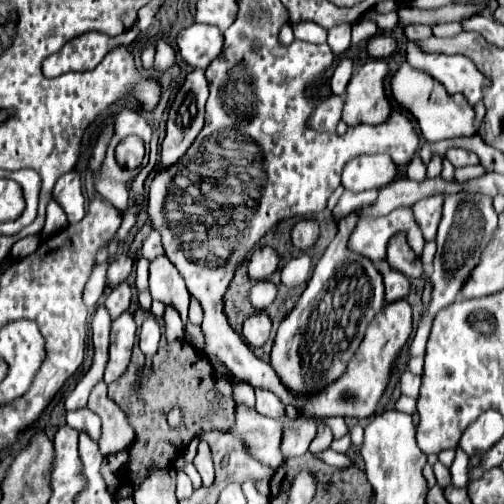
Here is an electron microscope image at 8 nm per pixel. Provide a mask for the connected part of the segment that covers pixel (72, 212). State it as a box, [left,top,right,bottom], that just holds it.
[53,169,83,225]

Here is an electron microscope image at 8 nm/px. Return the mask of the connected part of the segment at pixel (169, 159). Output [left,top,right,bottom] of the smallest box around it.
[161,69,209,169]

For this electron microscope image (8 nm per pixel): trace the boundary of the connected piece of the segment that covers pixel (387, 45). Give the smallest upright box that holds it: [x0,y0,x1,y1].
[367,35,395,59]

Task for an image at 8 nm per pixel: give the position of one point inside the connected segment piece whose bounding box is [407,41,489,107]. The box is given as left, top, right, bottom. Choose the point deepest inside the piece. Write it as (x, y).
(457, 73)

